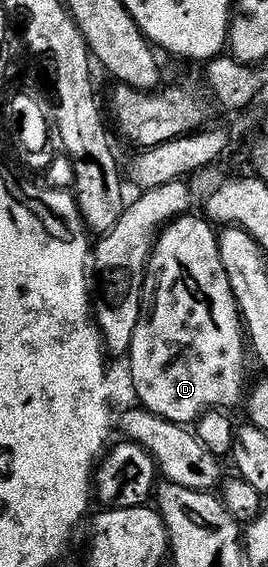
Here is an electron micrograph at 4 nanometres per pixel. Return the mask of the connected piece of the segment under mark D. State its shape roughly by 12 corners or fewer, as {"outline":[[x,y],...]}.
{"outline":[[201,216],[157,233],[127,371],[184,426],[247,391],[247,337]]}

